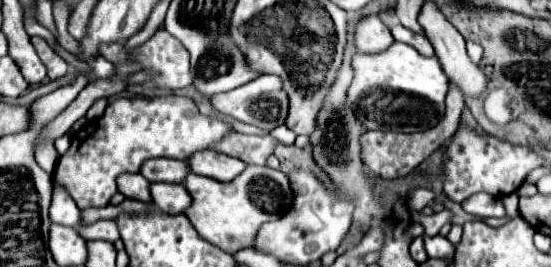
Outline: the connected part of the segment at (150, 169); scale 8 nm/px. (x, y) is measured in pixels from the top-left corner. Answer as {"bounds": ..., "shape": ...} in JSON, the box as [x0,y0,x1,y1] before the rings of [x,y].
{"bounds":[139,159,189,183],"shape":[[[151,159],[139,173],[151,183],[183,183],[189,173],[189,165],[175,159]]]}

